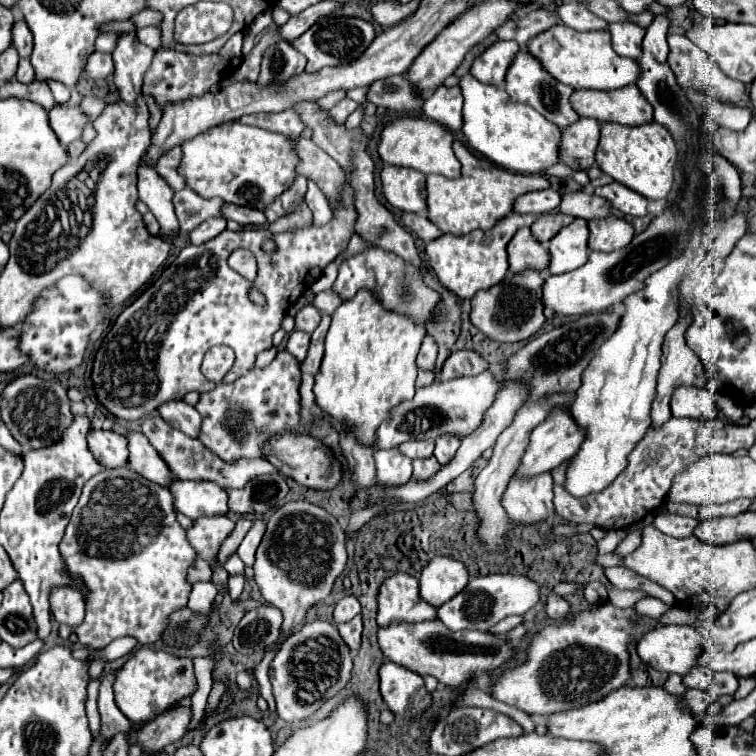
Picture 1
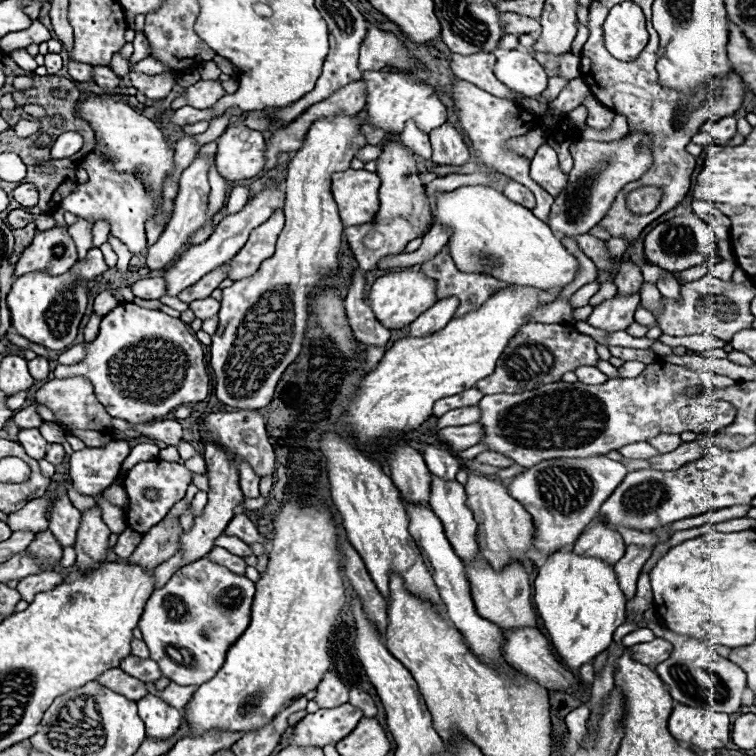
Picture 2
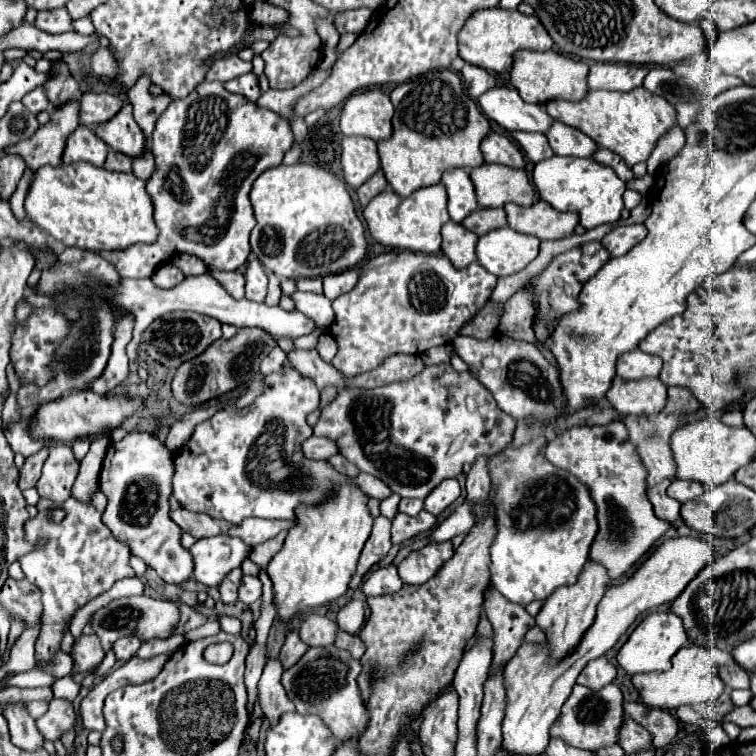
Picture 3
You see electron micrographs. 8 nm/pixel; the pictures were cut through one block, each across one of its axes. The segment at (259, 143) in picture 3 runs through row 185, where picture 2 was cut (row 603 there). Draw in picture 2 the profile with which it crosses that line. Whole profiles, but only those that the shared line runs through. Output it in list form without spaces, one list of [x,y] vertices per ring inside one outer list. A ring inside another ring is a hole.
[[[200,558],[180,568],[164,588],[152,592],[152,596],[146,602],[144,614],[138,622],[138,628],[142,630],[142,638],[150,648],[150,658],[158,662],[166,678],[182,686],[200,686],[202,682],[214,678],[226,660],[228,648],[248,628],[254,594],[256,594],[256,586],[252,580],[248,580],[246,576],[234,574],[228,568],[214,564],[206,558]]]

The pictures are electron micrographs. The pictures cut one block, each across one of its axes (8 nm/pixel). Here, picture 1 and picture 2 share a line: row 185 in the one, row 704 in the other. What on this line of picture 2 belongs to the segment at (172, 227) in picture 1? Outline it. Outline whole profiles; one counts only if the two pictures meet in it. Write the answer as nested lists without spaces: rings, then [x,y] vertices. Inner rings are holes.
[[[152,694],[138,700],[138,712],[146,724],[146,736],[152,740],[170,740],[182,724],[182,714]]]

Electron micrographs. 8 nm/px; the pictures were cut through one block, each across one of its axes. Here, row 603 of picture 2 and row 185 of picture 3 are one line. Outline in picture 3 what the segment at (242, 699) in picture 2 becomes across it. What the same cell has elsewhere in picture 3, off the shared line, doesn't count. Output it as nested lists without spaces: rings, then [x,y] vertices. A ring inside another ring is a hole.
[[[298,162],[294,166],[276,166],[258,176],[250,192],[252,208],[258,224],[252,230],[250,244],[258,260],[272,270],[278,278],[324,278],[350,268],[358,268],[366,256],[368,242],[364,236],[364,224],[354,210],[354,202],[346,190],[346,184],[332,172]]]

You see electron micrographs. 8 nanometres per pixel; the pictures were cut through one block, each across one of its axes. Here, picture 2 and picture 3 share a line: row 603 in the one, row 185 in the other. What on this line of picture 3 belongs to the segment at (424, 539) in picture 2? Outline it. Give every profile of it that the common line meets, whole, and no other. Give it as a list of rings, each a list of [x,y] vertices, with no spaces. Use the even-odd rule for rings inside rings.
[[[450,168],[442,174],[442,184],[448,192],[448,214],[452,222],[462,222],[470,212],[478,208],[474,184],[468,170]]]

